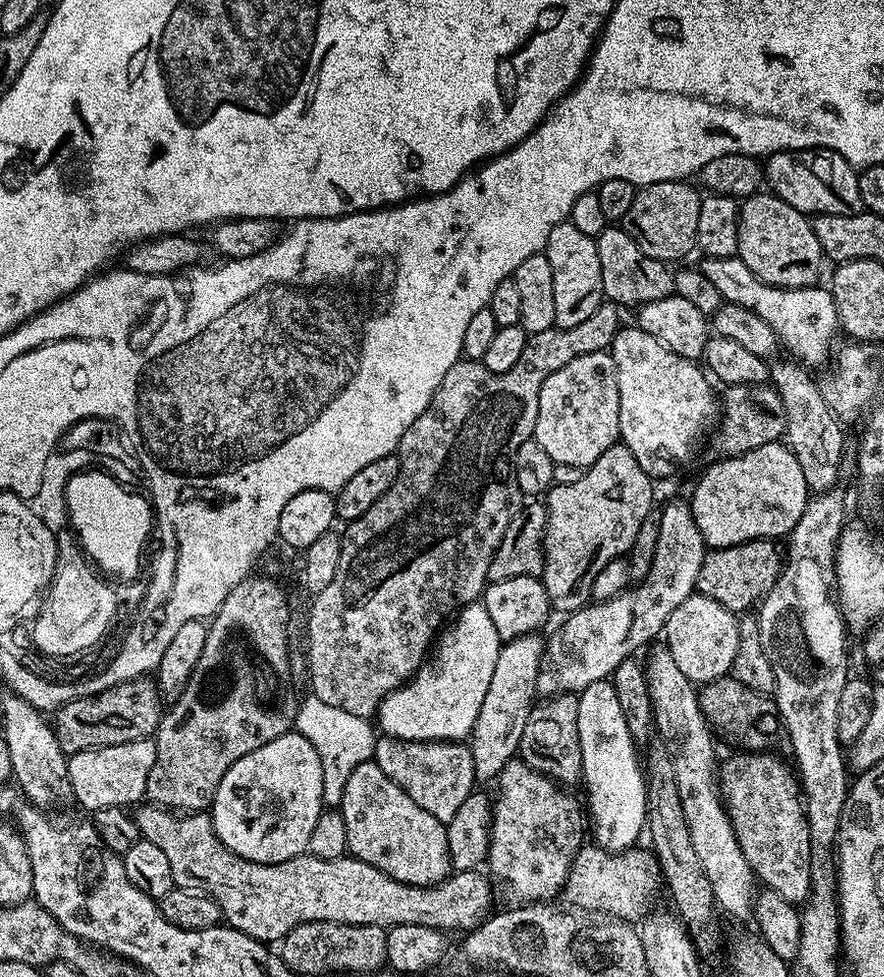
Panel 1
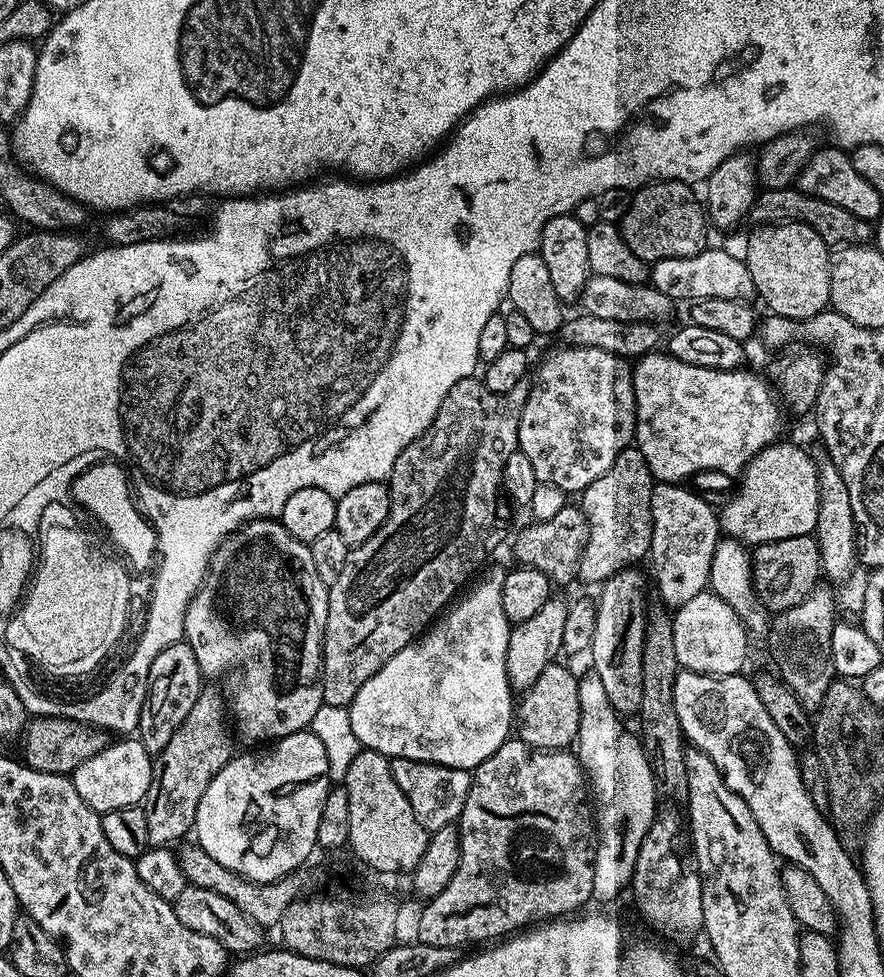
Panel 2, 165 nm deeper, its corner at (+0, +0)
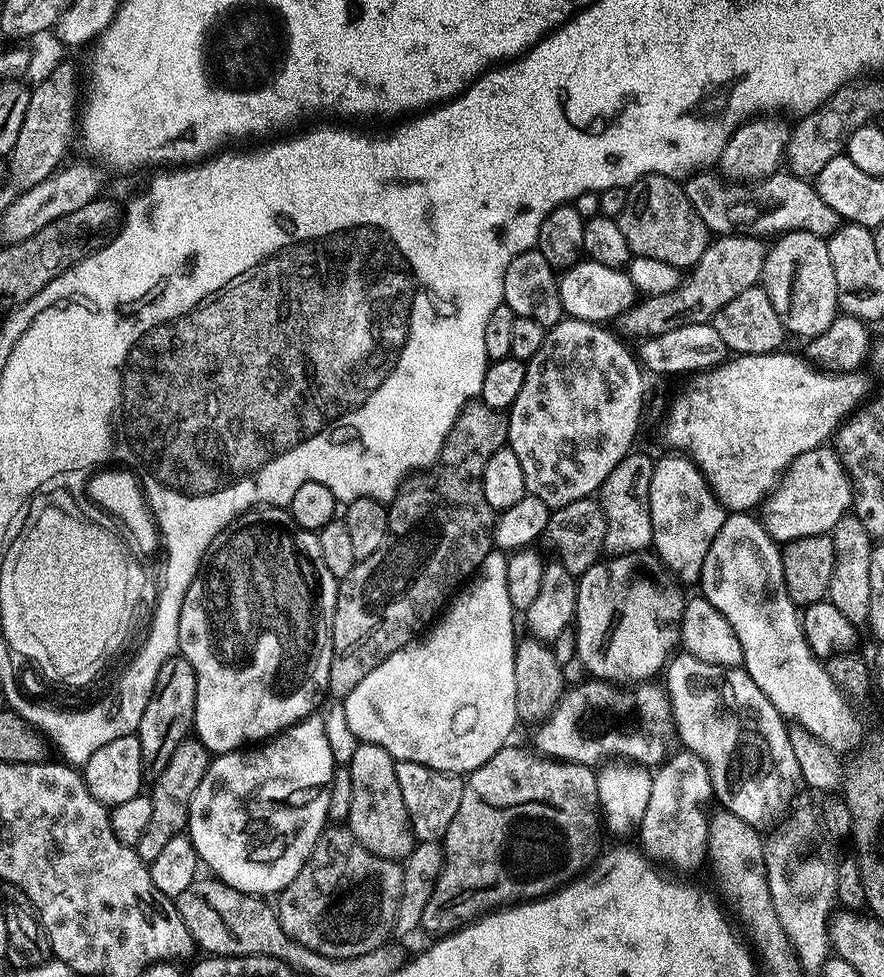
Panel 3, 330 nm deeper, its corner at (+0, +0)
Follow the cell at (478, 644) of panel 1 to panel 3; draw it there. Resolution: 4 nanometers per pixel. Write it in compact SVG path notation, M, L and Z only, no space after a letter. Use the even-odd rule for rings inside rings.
M493 550L486 554L486 558L480 563L474 575L451 597L450 603L443 609L442 615L427 629L428 637L417 639L415 642L406 645L402 650L394 650L390 658L386 658L354 690L350 690L348 696L343 697L342 703L346 712L346 721L350 730L360 742L382 746L392 755L392 759L405 760L406 762L418 762L422 766L430 766L439 772L451 772L453 774L467 774L476 768L481 768L487 764L488 759L500 751L509 743L508 735L515 730L518 725L516 715L516 695L514 694L514 654L518 643L516 636L516 624L512 621L514 609L510 602L510 590L506 590L506 566L508 556L503 551Z

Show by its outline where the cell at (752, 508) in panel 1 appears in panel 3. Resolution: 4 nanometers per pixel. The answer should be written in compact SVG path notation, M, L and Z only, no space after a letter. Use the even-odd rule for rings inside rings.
M821 446L796 459L763 508L764 526L777 542L798 542L807 536L819 538L831 533L836 523L853 511L854 481L835 447Z

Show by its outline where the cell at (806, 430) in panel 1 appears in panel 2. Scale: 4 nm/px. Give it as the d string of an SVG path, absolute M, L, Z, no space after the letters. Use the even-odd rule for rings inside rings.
M820 450L815 453L816 473L818 474L818 522L814 533L814 542L820 551L820 567L825 577L832 580L844 580L852 572L852 563L858 560L858 537L856 523L854 522L854 510L850 506L850 490L846 490L846 482L840 473L840 466L835 460L829 458L828 453Z

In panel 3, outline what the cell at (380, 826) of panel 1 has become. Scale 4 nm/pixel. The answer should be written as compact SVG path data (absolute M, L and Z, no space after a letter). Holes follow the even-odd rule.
M360 742L357 749L354 750L352 760L346 766L350 770L351 783L350 814L346 821L346 827L352 831L354 838L358 838L358 842L362 842L362 846L366 846L366 850L387 860L403 861L412 853L414 837L412 823L406 814L406 802L402 802L402 789L398 786L396 761L392 759L389 752L382 750L382 746Z

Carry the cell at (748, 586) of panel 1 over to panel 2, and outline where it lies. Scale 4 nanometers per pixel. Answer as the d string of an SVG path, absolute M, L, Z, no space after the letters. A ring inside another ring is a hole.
M795 536L789 540L771 540L768 544L755 545L751 553L752 558L752 586L754 596L757 601L760 600L769 608L769 613L775 614L785 612L790 606L794 606L800 600L805 600L812 591L818 587L818 581L821 579L822 569L820 567L820 551L815 542L808 542L805 548L800 548L802 544L801 537Z

